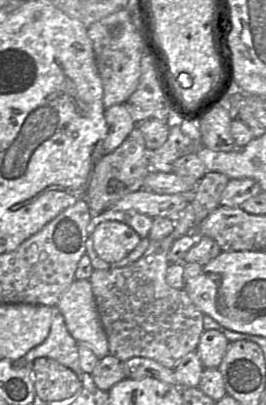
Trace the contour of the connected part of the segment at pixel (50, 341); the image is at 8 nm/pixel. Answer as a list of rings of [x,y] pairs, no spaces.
[[[54,310],[48,336],[42,343],[30,349],[23,359],[29,363],[40,357],[54,359],[73,370],[84,386],[91,379],[90,374],[80,368],[77,348],[78,343],[68,332],[62,314]]]

